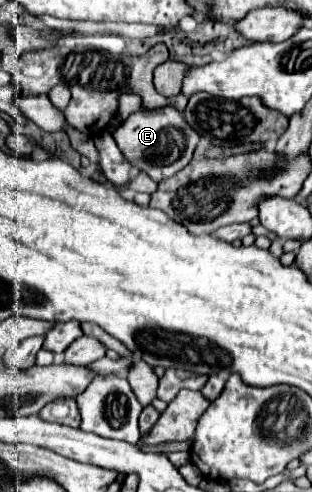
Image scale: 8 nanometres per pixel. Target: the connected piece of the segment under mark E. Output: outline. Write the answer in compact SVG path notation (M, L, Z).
M161 107L153 111L137 111L127 117L115 131L113 139L121 153L139 169L145 171L153 181L161 181L165 177L171 177L173 173L181 171L193 157L193 151L199 143L199 133L191 129L191 125L185 121L183 113L175 107Z

